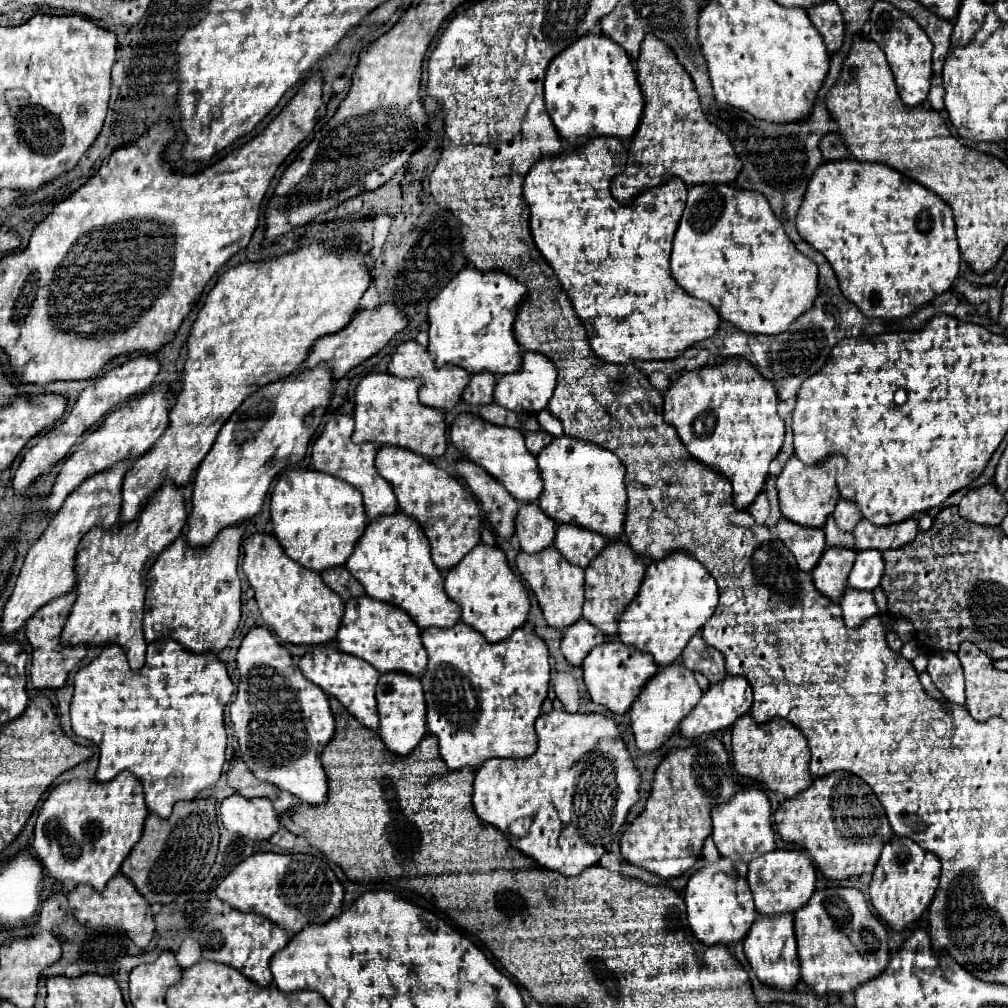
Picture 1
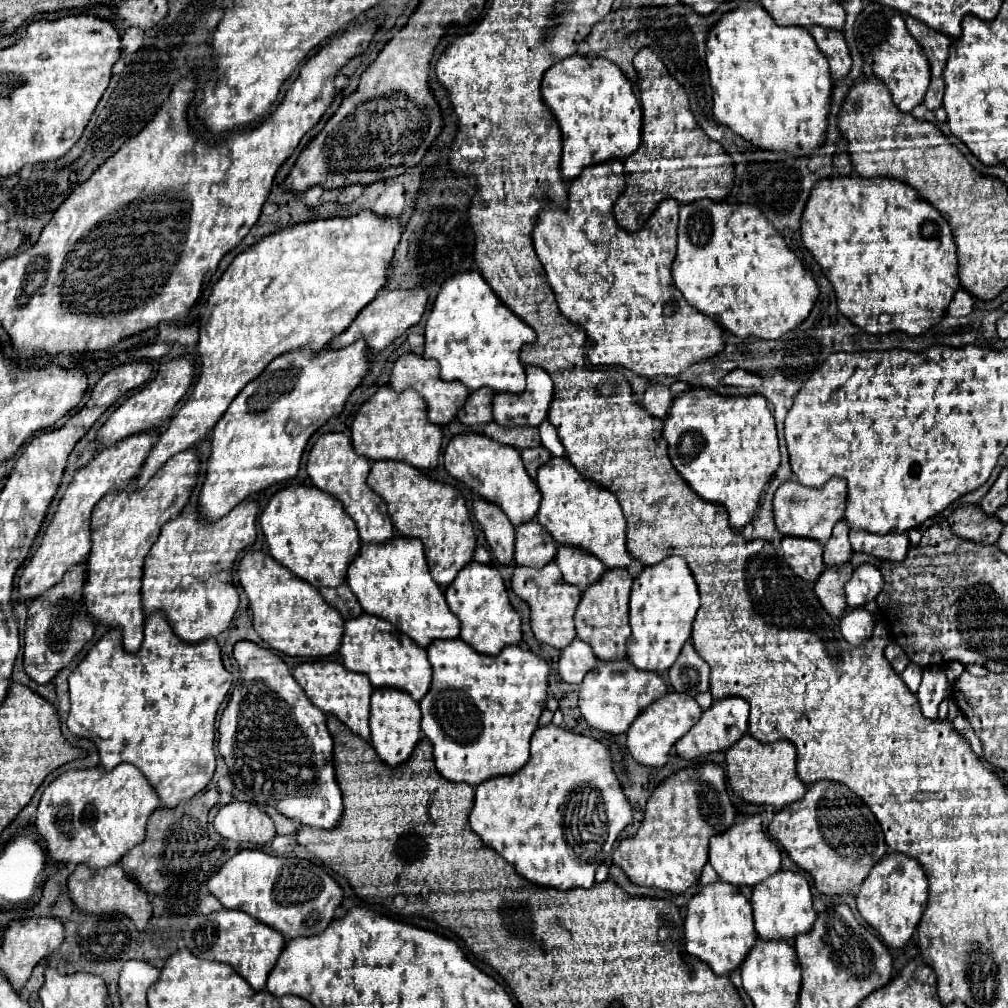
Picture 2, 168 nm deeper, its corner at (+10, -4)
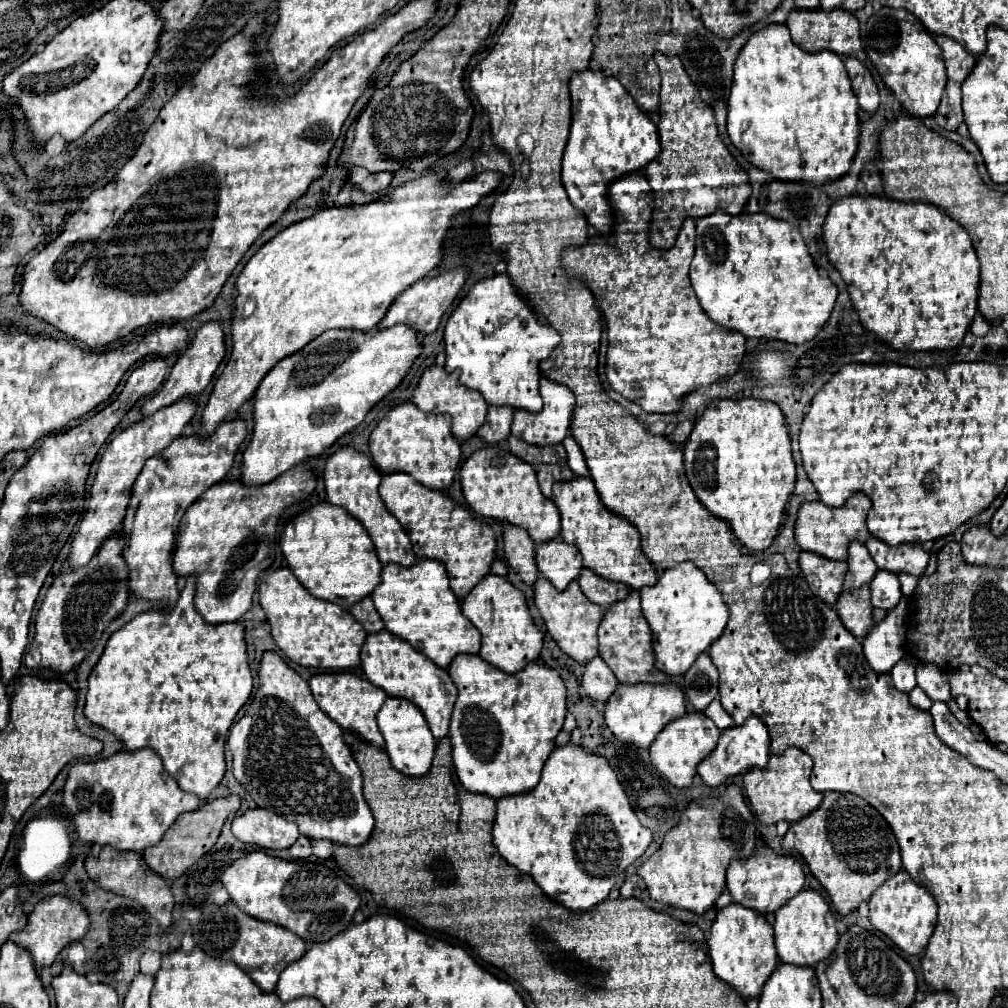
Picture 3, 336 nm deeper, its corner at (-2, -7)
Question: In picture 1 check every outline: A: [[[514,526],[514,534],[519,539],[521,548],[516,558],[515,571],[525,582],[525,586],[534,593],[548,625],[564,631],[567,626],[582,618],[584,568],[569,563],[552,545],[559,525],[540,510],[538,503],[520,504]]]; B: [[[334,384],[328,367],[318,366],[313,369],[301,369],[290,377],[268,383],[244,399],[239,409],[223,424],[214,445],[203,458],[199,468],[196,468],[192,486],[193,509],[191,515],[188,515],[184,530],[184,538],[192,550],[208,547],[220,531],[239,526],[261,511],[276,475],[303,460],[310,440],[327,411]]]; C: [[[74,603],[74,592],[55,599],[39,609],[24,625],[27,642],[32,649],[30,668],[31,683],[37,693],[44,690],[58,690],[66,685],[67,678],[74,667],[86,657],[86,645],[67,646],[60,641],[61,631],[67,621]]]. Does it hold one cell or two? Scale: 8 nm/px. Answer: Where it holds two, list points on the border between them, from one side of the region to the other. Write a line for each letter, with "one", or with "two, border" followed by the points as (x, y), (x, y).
A: two, border (551, 545), (537, 553), (528, 553), (525, 550), (521, 550)
B: one
C: one

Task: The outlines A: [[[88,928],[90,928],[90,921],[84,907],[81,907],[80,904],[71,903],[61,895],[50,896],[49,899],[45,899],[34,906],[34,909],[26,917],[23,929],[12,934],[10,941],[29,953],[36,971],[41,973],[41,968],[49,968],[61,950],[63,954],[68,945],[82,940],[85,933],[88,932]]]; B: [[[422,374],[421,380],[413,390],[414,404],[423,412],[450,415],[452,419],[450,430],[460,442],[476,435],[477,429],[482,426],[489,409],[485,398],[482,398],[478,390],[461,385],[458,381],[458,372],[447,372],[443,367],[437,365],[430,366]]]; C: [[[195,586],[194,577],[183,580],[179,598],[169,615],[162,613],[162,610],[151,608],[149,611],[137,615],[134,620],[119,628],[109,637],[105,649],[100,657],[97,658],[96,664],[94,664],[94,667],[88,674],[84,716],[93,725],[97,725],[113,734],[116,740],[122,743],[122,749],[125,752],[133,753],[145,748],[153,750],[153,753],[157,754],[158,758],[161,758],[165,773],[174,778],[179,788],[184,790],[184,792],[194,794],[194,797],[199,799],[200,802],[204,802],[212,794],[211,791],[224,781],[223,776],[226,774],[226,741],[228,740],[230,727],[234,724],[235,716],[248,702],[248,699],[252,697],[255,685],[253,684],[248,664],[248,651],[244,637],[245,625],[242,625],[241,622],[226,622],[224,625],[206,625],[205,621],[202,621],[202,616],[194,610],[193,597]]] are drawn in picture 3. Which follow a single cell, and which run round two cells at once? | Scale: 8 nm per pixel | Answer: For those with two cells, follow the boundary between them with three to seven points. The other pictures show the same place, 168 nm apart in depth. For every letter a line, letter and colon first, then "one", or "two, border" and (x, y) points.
A: one
B: one
C: one

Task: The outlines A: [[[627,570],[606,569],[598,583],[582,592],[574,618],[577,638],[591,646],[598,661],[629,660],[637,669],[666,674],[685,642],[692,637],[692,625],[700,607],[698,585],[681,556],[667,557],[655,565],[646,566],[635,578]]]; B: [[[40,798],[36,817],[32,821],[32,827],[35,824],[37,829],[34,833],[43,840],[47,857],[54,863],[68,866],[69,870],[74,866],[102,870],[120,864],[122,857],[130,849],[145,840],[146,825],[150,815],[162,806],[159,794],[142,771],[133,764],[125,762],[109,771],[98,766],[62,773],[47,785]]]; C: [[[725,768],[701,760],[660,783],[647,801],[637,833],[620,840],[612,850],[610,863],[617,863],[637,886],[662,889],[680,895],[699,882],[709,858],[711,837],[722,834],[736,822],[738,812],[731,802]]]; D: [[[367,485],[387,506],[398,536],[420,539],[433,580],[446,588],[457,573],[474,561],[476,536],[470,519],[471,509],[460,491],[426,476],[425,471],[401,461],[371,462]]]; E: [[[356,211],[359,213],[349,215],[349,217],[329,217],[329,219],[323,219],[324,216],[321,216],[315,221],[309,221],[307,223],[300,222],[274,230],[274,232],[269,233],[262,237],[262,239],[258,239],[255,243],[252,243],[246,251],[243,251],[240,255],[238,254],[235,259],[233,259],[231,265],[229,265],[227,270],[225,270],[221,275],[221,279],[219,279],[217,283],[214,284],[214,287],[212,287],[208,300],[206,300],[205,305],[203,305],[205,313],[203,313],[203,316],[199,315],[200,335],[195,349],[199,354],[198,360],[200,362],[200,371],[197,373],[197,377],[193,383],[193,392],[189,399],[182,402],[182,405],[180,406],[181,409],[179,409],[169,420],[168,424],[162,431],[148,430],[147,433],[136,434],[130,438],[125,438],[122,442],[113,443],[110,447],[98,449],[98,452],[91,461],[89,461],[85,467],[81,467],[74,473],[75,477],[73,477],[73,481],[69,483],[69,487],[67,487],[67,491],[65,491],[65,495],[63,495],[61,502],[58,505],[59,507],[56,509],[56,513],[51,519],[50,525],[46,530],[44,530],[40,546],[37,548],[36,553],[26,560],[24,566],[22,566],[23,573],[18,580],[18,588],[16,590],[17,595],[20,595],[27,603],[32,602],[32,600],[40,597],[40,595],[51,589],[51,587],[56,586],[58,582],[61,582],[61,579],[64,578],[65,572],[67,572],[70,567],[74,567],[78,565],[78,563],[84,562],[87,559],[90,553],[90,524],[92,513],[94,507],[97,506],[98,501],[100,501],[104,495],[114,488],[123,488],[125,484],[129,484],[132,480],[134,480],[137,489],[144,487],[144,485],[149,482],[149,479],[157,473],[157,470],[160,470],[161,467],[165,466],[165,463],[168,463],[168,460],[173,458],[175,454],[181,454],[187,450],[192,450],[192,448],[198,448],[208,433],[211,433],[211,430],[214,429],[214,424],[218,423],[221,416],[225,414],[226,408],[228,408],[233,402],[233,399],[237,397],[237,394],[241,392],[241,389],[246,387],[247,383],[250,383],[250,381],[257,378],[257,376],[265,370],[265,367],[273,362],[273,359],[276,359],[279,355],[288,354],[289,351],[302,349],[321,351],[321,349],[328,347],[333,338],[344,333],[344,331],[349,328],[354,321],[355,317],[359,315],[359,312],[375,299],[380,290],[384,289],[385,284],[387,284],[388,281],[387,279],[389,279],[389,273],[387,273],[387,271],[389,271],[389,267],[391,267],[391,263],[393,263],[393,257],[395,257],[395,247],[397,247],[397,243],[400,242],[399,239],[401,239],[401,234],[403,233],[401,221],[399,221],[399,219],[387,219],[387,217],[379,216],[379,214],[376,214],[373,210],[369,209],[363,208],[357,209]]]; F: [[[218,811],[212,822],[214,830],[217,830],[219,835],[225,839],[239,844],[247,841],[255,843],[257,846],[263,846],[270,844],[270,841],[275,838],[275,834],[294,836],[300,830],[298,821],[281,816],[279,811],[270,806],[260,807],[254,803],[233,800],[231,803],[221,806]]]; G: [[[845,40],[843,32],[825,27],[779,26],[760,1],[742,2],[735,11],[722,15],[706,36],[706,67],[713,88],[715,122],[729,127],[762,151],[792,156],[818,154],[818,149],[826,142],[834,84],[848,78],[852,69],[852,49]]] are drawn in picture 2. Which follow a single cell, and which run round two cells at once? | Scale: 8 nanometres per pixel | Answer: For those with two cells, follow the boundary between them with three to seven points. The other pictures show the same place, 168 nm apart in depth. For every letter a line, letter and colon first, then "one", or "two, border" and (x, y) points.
A: two, border (634, 578), (632, 580), (628, 605), (628, 622), (631, 632), (625, 644), (628, 659)
B: one
C: one
D: one
E: two, border (161, 431), (157, 435), (156, 442), (149, 449), (134, 480)
F: two, border (263, 807), (262, 809), (273, 821), (276, 833)
G: two, border (808, 29), (808, 32), (826, 59), (831, 78), (835, 82)

